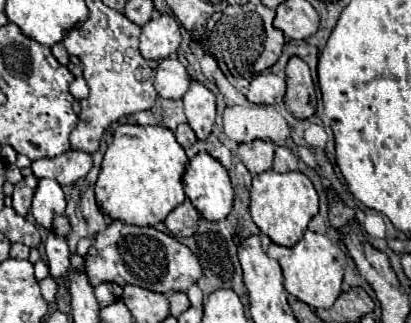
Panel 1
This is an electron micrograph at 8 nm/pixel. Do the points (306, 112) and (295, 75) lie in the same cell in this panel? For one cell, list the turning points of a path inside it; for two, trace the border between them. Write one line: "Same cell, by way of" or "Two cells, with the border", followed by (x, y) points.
Same cell, by way of (304, 108), (298, 88)

